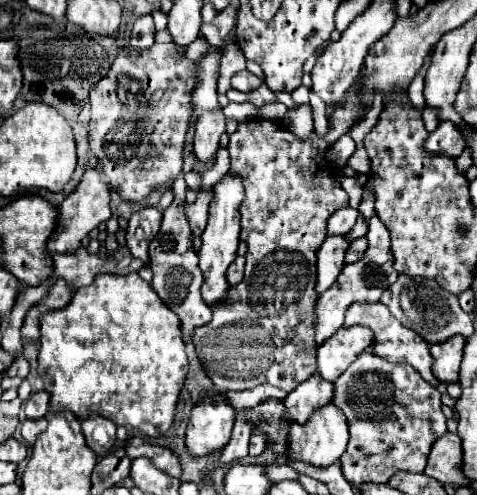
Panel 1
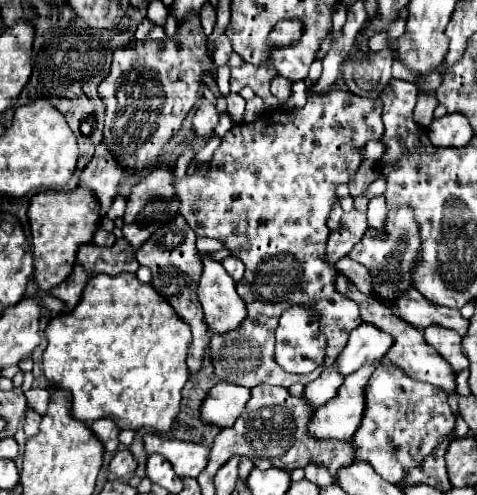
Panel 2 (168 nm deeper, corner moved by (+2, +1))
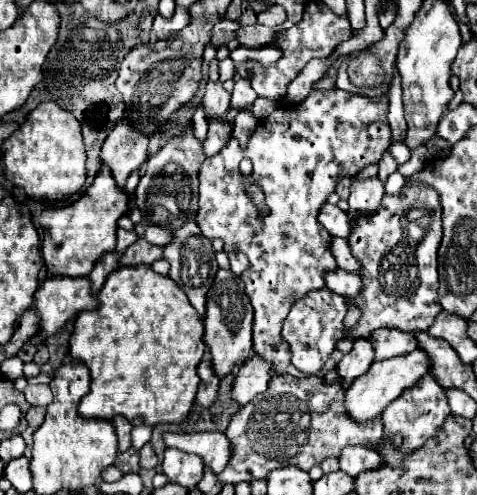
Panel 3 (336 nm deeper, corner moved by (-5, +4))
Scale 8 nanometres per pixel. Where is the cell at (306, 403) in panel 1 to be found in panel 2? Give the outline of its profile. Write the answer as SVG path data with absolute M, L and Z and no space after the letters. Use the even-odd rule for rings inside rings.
M331 366L331 368L325 368L323 374L313 380L311 384L307 384L305 388L305 398L317 408L317 406L323 406L325 402L329 402L331 398L337 396L337 390L341 388L341 382L343 382L343 376L339 374L337 366Z

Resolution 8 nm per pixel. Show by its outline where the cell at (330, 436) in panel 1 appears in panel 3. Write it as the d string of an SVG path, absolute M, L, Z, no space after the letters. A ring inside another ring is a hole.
M416 349L408 355L398 355L398 357L392 357L392 359L374 361L370 371L360 375L358 379L354 379L352 385L346 389L344 407L346 407L348 417L356 423L366 423L366 421L376 419L404 389L412 387L420 379L420 375L426 375L428 371L430 371L428 357L420 349Z

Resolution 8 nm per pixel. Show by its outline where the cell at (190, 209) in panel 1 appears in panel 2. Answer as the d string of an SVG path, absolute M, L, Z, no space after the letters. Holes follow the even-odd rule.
M331 88L323 94L313 94L307 90L307 104L301 108L267 110L267 114L259 114L253 122L235 124L223 136L221 146L207 162L209 174L193 172L177 182L177 194L181 194L181 216L193 228L193 232L197 236L221 240L223 246L245 264L243 302L249 316L241 328L233 330L233 334L225 334L225 338L221 338L221 334L211 334L209 344L215 374L223 382L249 388L259 384L309 384L321 374L321 370L325 370L325 366L335 364L349 340L349 332L363 322L359 316L359 306L335 288L337 270L327 264L325 252L331 230L327 230L325 222L331 206L337 202L335 188L341 182L351 180L363 160L361 148L369 140L381 140L383 132L379 98L361 98L349 94L343 88ZM293 304L309 304L321 310L321 332L327 336L327 356L313 374L287 374L273 356L279 316L287 310L287 306Z

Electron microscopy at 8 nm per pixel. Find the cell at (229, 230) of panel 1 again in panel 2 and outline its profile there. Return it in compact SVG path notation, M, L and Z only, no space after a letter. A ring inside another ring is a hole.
M203 256L203 276L197 296L203 306L203 320L209 332L231 332L247 318L245 302L235 292L233 278L229 278L221 262L211 260L209 256Z

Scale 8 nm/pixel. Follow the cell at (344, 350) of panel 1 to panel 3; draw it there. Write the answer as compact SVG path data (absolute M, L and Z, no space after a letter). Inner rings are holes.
M380 329L374 331L368 339L374 349L374 361L378 359L390 359L396 355L404 355L416 349L416 337L406 331L396 331L396 329Z

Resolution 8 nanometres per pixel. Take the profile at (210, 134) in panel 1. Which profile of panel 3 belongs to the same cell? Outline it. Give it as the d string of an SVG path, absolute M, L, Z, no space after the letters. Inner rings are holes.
M208 81L206 93L204 93L204 99L202 99L202 107L206 111L206 117L226 115L228 107L230 107L230 93L222 87L220 81L216 81L216 83Z

